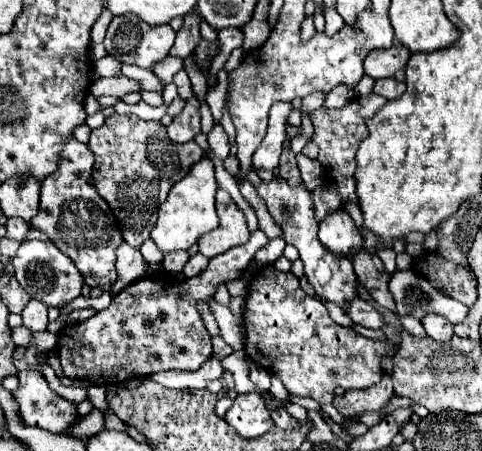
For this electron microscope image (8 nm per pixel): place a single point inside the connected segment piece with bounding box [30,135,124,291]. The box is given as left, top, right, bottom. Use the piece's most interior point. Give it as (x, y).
(77, 220)

